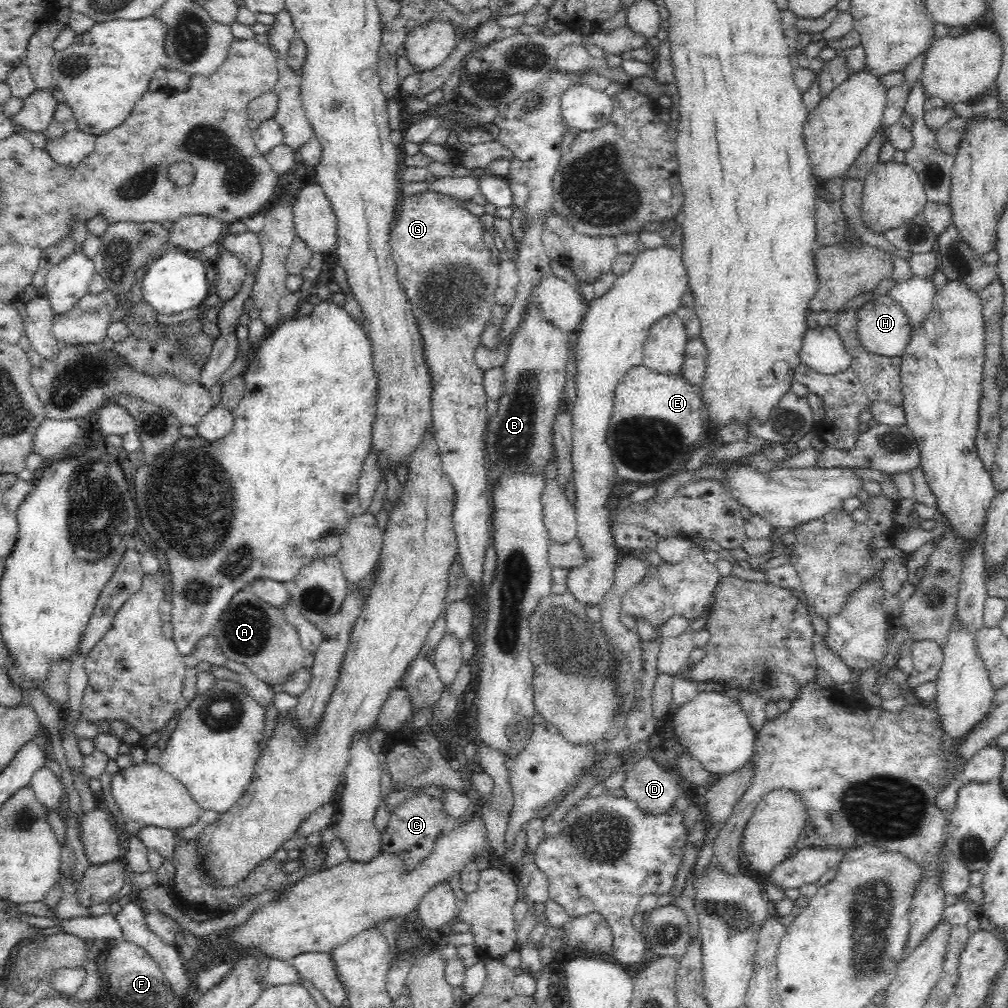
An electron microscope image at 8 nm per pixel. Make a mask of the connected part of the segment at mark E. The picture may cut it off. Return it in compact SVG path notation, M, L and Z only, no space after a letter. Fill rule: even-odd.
M644 363L626 371L613 390L613 409L607 426L606 444L620 480L648 482L662 480L684 468L690 446L701 440L705 433L704 408L698 386L690 384L683 376L652 371Z

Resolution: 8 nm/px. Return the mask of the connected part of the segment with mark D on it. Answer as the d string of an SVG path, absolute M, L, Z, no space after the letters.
M646 755L630 765L625 775L622 785L625 796L636 801L645 813L667 816L673 812L681 787L674 773L670 774Z

